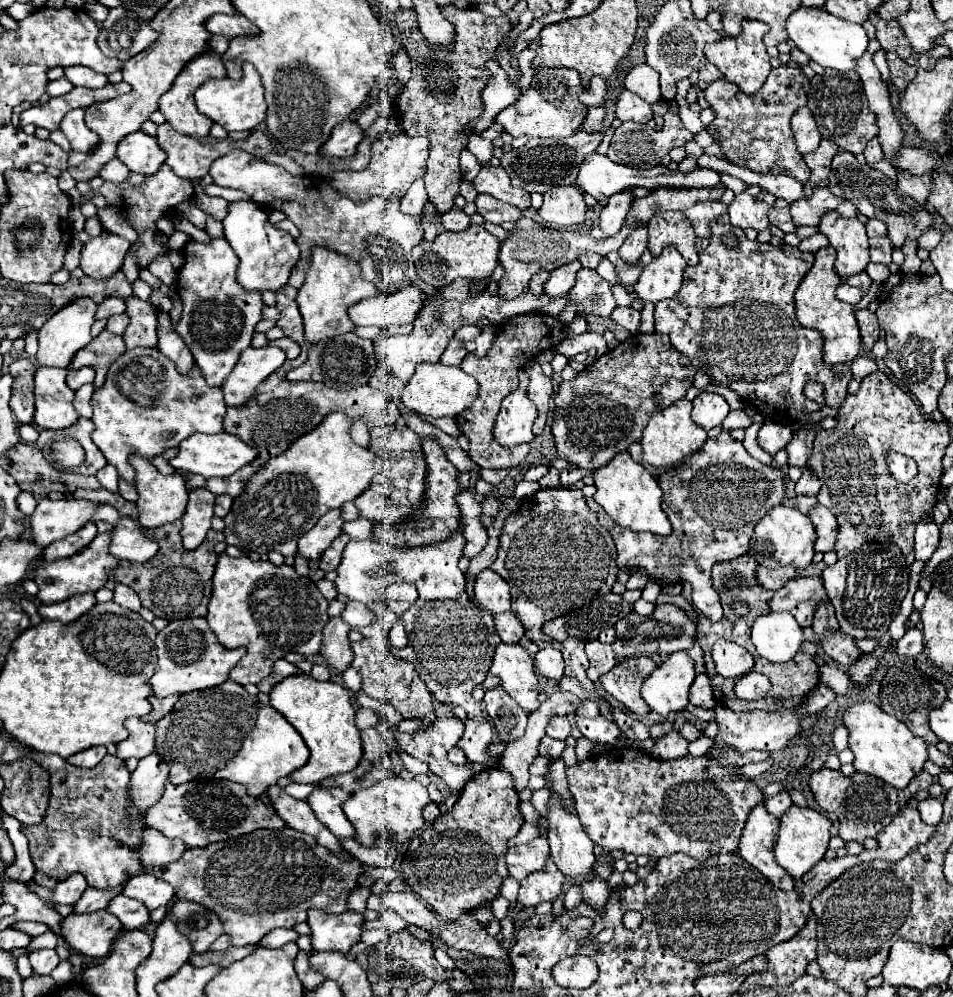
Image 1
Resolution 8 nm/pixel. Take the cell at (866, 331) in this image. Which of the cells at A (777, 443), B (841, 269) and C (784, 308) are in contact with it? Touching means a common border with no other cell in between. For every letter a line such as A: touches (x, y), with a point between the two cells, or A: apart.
A: apart
B: apart
C: apart

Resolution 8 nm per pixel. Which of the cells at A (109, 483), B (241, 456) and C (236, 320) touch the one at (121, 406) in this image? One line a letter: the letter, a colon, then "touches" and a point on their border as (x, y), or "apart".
A: touches (115, 469)
B: touches (196, 433)
C: touches (205, 378)

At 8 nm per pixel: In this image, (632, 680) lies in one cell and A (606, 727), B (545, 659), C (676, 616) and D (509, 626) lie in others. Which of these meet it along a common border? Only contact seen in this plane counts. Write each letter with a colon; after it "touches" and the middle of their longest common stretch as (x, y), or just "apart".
A: apart
B: apart
C: touches (634, 656)
D: apart

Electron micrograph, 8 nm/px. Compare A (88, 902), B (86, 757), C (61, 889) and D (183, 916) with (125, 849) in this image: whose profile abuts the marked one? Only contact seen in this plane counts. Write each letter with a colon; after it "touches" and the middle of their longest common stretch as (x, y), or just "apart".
A: touches (109, 886)
B: touches (85, 767)
C: touches (74, 873)
D: apart

